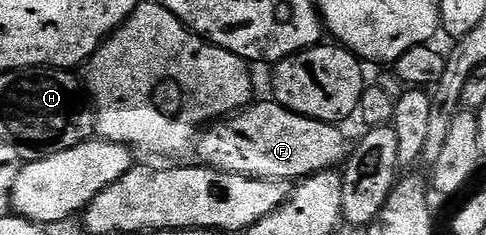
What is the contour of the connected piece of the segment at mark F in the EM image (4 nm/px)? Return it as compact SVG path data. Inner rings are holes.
M258 100L202 128L195 137L200 164L244 177L289 181L336 170L348 158L351 149L348 144L345 146L344 128L292 113L276 100L268 100Z

